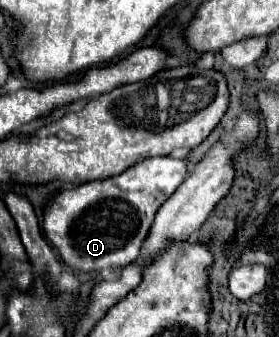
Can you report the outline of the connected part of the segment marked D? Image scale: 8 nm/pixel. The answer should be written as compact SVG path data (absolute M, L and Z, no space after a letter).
M157 156L149 160L141 160L129 166L125 172L107 178L85 182L77 188L69 188L61 192L49 206L45 208L45 234L47 240L59 250L61 258L79 270L103 270L109 266L129 266L141 254L141 246L149 234L153 218L165 198L177 190L177 186L187 176L187 160L173 156Z

